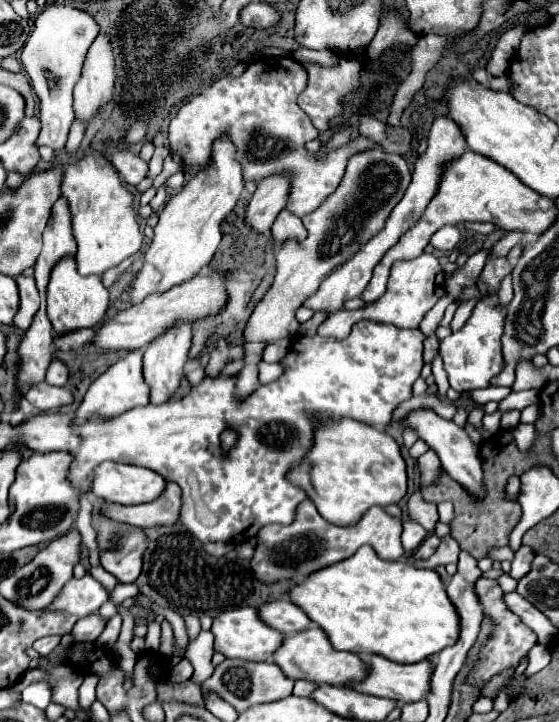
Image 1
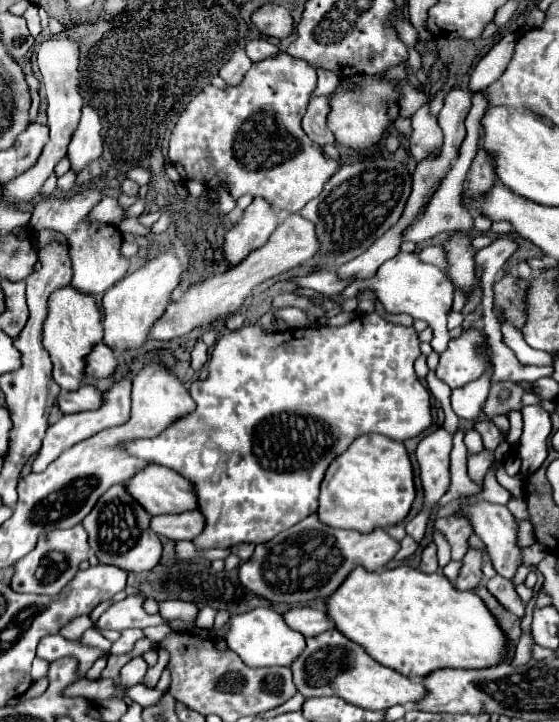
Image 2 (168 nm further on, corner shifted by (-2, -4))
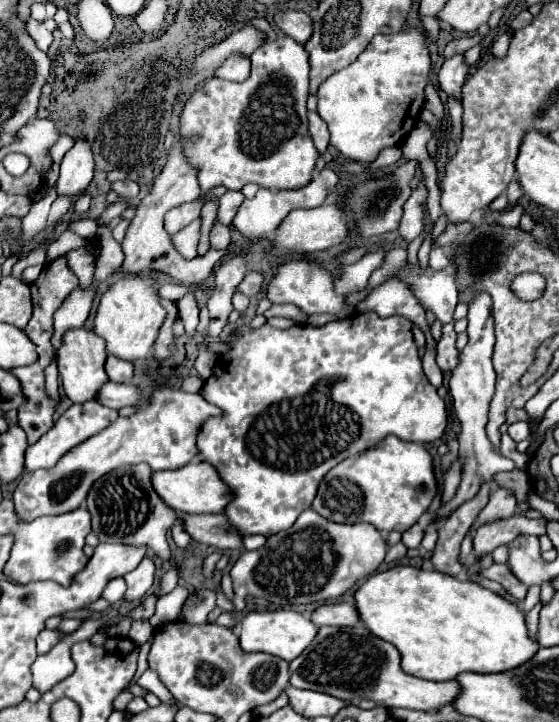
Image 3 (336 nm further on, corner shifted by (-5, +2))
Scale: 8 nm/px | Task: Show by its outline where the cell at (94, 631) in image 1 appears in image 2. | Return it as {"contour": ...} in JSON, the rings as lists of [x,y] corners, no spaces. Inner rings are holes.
{"contour":[[[127,597],[115,605],[111,605],[97,621],[97,629],[117,629],[123,631],[127,627],[151,627],[151,625],[163,625],[167,623],[161,615],[149,615],[143,609],[143,597]]]}

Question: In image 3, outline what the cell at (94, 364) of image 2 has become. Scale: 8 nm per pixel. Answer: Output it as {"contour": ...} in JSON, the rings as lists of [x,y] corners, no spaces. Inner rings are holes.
{"contour":[[[110,355],[106,361],[106,373],[108,373],[110,381],[130,383],[132,375],[134,375],[134,365],[130,361],[122,361],[122,359],[116,359]]]}

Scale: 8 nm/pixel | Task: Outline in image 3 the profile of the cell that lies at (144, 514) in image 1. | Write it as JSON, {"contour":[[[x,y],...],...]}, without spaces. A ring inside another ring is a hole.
{"contour":[[[180,515],[186,521],[186,531],[194,541],[216,549],[240,549],[242,535],[228,523],[224,515]]]}

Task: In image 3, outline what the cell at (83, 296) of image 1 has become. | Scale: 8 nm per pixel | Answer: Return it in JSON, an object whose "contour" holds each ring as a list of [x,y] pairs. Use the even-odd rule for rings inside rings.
{"contour":[[[80,327],[80,329],[68,331],[64,335],[64,343],[58,349],[58,371],[60,371],[60,377],[62,377],[64,393],[72,403],[94,401],[98,397],[100,387],[110,381],[106,371],[104,371],[106,357],[108,357],[108,353],[106,353],[106,347],[104,347],[104,339],[94,335],[94,331]]]}

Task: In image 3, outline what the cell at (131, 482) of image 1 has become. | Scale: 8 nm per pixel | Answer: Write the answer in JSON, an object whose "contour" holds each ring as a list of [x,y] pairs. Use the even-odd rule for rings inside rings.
{"contour":[[[194,461],[174,471],[158,471],[152,475],[152,485],[156,493],[178,513],[224,513],[224,507],[232,501],[232,491],[220,479],[218,471],[206,461]]]}

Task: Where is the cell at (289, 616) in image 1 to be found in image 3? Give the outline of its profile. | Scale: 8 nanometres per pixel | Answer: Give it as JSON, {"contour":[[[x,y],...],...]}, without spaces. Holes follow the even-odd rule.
{"contour":[[[326,603],[312,613],[312,621],[318,627],[322,625],[346,627],[346,625],[356,625],[360,617],[358,617],[354,603]]]}

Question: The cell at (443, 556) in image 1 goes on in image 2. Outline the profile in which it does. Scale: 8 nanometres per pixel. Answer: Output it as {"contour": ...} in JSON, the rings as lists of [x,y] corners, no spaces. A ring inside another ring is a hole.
{"contour":[[[461,513],[459,517],[449,515],[449,517],[443,517],[443,519],[437,519],[435,529],[441,531],[447,537],[447,541],[451,545],[451,559],[461,561],[465,557],[465,553],[469,551],[467,539],[473,533],[473,529],[471,529],[469,521],[465,519],[465,515]]]}

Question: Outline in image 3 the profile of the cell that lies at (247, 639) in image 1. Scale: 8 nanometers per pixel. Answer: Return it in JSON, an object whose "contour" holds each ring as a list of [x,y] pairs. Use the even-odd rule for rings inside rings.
{"contour":[[[291,608],[252,611],[242,619],[240,645],[244,647],[244,651],[264,651],[264,653],[282,657],[286,661],[292,661],[312,643],[316,633],[318,633],[318,627],[302,613]]]}

